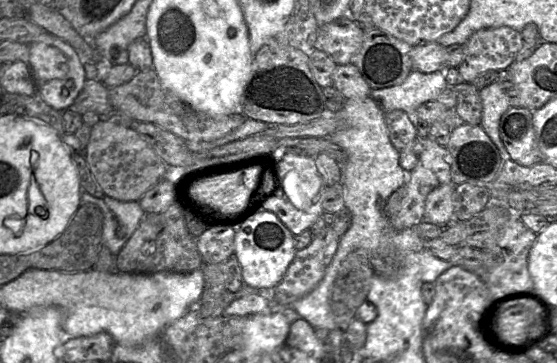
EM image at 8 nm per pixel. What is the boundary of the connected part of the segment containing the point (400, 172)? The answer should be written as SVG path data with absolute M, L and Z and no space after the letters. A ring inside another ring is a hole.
M413 70L407 78L401 82L398 85L392 86L392 87L387 87L387 88L381 88L381 89L374 89L371 91L371 95L366 98L354 98L354 99L346 99L344 106L337 112L335 115L339 118L339 126L338 128L329 136L337 145L342 147L346 154L347 154L347 159L342 166L342 184L344 187L344 198L345 198L345 208L347 208L351 215L352 215L352 222L349 227L349 229L345 232L345 234L340 238L339 245L337 248L337 251L332 259L332 262L330 263L323 279L320 281L320 283L307 295L304 297L296 300L293 302L290 306L296 311L296 313L299 315L300 318L306 320L314 329L326 329L326 330L335 330L335 329L341 329L341 330L346 330L346 328L349 325L349 321L347 318L340 318L339 316L336 316L334 312L331 309L330 306L330 296L331 296L331 291L332 291L332 286L334 283L334 280L336 278L336 275L339 271L339 268L341 267L341 264L345 260L348 254L350 254L353 251L356 250L366 250L368 253L371 254L371 257L382 257L382 258L393 258L394 264L396 267L398 267L398 254L405 254L403 255L403 261L399 263L401 265L401 271L396 271L396 272L401 272L403 273L409 273L409 275L413 276L413 278L418 278L418 283L422 285L425 282L435 282L435 280L438 278L439 275L441 275L443 272L445 272L447 269L453 266L453 263L451 261L446 261L443 259L440 259L429 252L424 250L424 240L418 236L416 233L415 228L409 228L409 229L403 229L403 230L396 230L393 228L390 219L384 214L384 205L386 204L388 198L392 195L394 191L396 191L399 187L403 186L406 184L407 178L408 178L408 173L400 166L399 163L399 157L400 157L400 152L394 147L394 145L391 143L391 140L389 138L389 133L385 121L385 112L386 111L391 111L391 110L402 110L408 114L415 114L416 109L423 103L430 101L430 100L436 100L438 96L448 88L448 84L445 78L445 71L440 70L432 73L423 73L417 70Z

